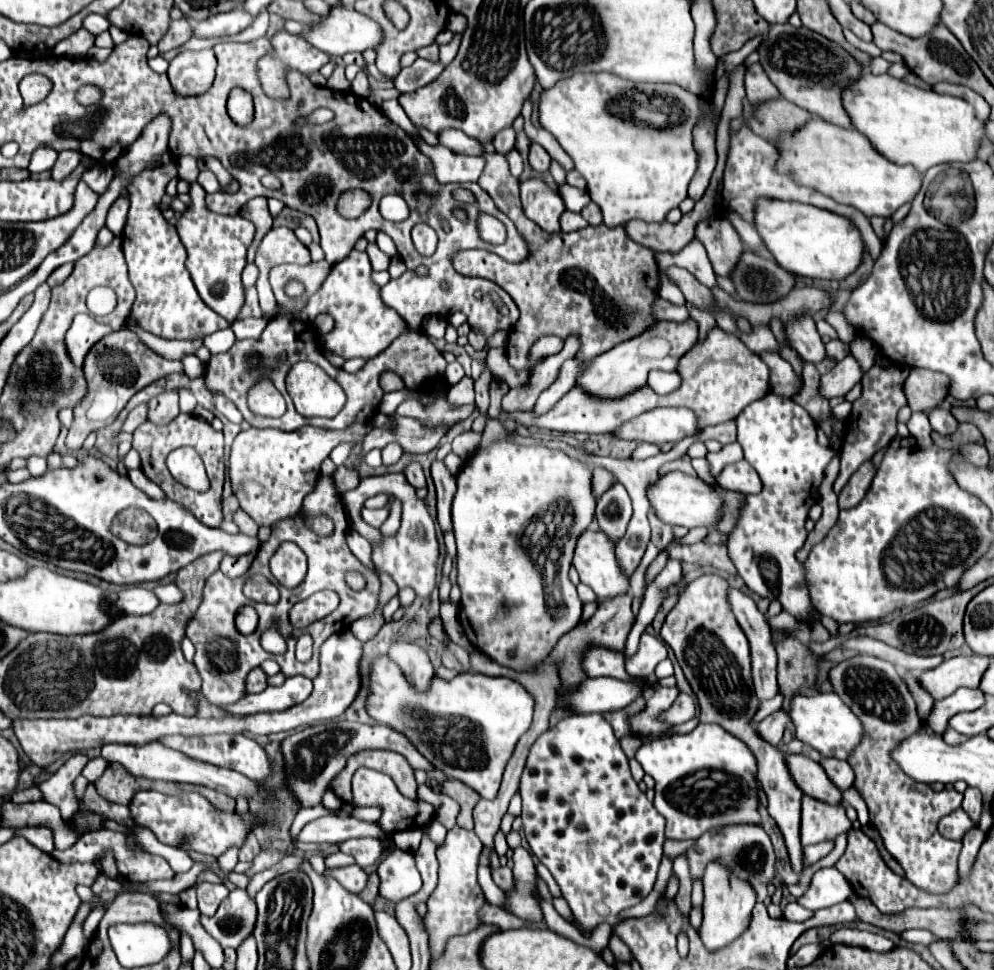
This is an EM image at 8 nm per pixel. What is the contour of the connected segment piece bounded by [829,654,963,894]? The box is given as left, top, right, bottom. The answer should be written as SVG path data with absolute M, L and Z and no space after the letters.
M863 654L839 662L829 672L829 680L833 690L853 714L857 714L867 730L867 740L863 740L863 746L859 746L855 754L851 754L849 764L855 770L855 788L869 808L869 824L879 832L887 852L901 864L905 878L913 886L929 894L951 892L957 884L961 842L943 838L937 830L937 822L961 808L963 794L957 790L935 792L929 784L915 782L891 758L899 742L923 728L923 720L917 714L915 700L905 680L897 674L893 664Z

